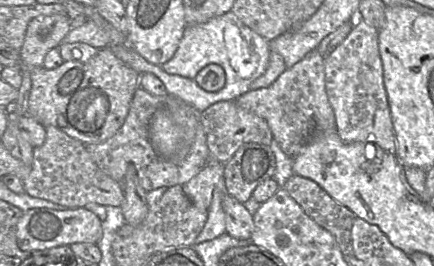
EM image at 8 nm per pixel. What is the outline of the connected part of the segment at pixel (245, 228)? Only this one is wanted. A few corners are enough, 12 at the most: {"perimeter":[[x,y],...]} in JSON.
{"perimeter":[[229,194],[221,201],[226,233],[250,240],[254,216]]}

